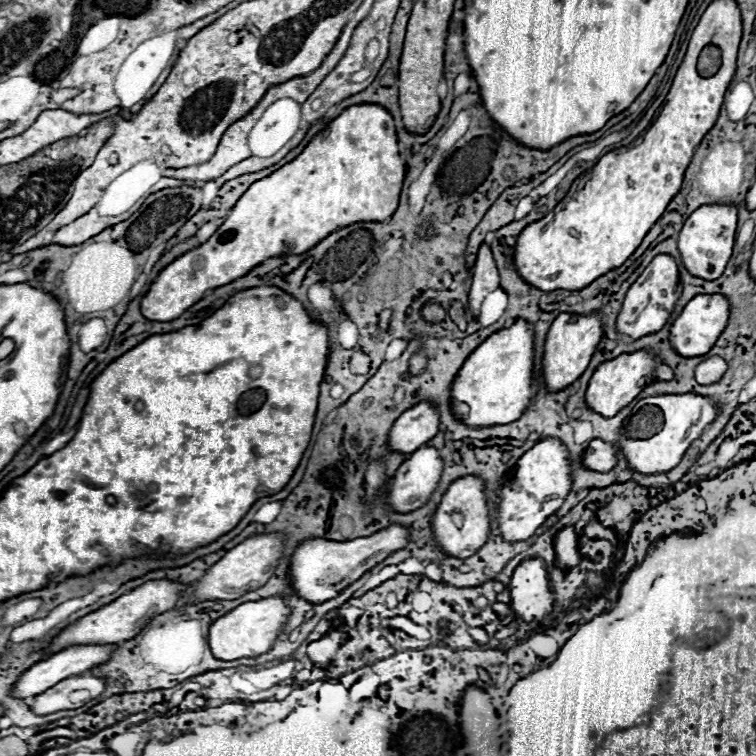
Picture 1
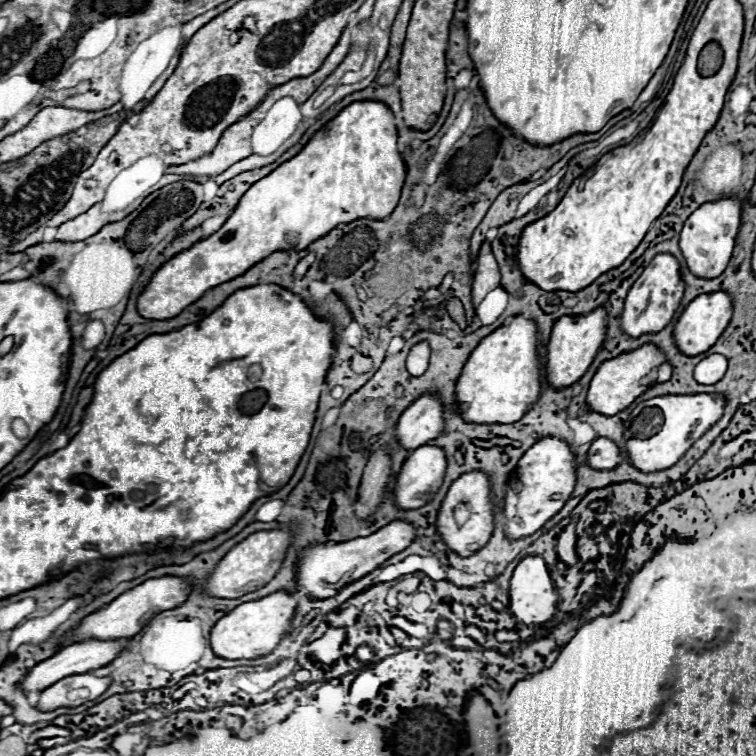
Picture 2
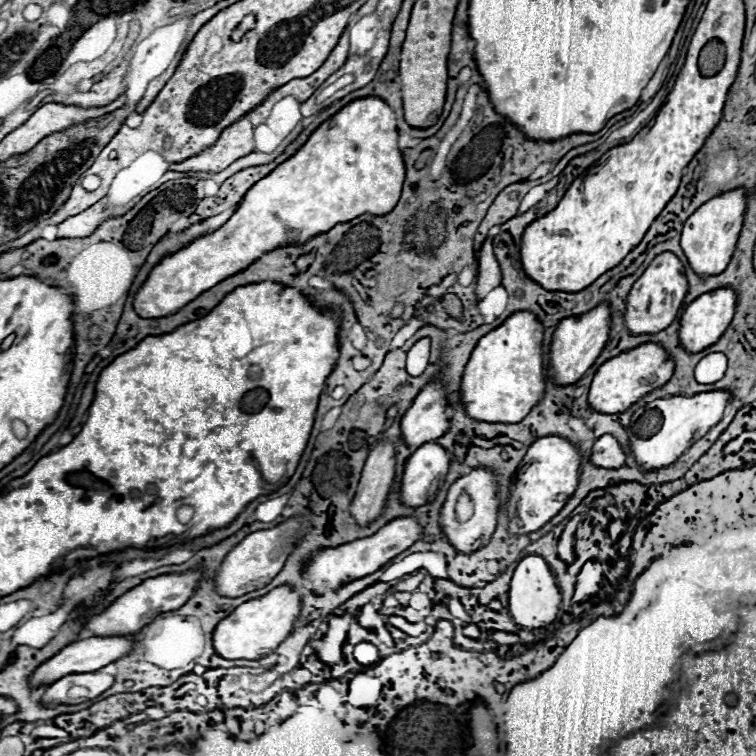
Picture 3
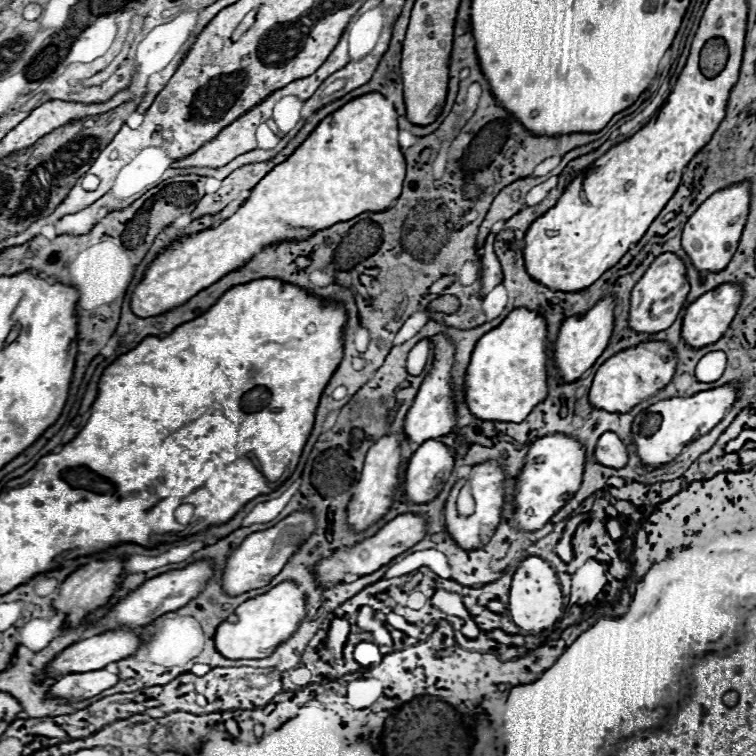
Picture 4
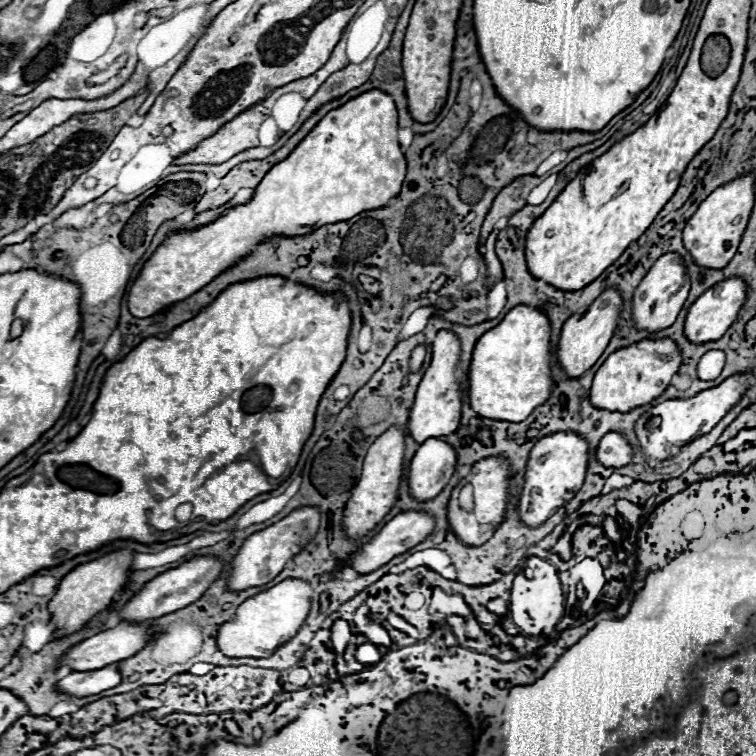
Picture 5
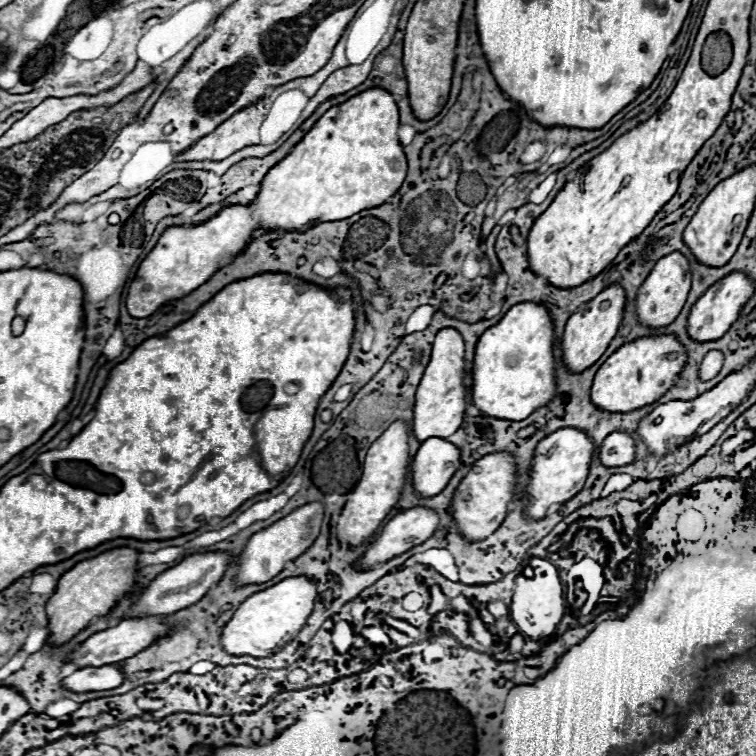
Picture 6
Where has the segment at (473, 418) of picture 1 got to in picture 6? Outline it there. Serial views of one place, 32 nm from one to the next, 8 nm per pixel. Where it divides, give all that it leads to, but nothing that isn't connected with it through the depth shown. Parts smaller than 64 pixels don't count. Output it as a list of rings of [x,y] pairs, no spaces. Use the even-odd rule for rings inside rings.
[[[520,302],[512,306],[504,318],[488,328],[478,344],[474,354],[474,386],[472,398],[474,404],[488,416],[508,418],[508,420],[524,420],[532,410],[546,406],[556,394],[556,358],[554,358],[554,320],[550,310],[542,302]]]

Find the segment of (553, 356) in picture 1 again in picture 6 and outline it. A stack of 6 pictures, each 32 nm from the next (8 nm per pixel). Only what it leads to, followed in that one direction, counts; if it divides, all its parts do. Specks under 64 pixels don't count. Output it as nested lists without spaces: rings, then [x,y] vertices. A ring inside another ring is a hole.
[[[612,284],[604,288],[596,298],[592,298],[582,310],[578,310],[568,318],[564,328],[564,338],[562,338],[562,360],[572,372],[590,368],[606,352],[608,344],[612,342],[612,338],[620,328],[624,306],[626,306],[624,288],[618,284]]]

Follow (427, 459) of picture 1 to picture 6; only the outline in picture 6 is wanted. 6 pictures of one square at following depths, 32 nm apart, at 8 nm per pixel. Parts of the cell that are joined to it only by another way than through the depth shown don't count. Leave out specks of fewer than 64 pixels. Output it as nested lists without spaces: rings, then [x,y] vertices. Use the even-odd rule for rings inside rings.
[[[428,438],[422,442],[412,464],[412,482],[416,494],[432,496],[444,490],[452,474],[460,468],[460,448],[444,438]]]

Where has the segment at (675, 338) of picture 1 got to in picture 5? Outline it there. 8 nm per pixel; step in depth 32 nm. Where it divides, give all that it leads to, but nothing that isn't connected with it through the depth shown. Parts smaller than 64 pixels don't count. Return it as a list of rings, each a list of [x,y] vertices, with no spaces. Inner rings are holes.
[[[732,276],[714,284],[690,306],[686,316],[686,326],[684,326],[686,338],[690,342],[714,342],[716,338],[722,338],[726,330],[732,326],[732,322],[736,320],[738,310],[742,308],[746,298],[748,298],[748,284],[740,276]]]

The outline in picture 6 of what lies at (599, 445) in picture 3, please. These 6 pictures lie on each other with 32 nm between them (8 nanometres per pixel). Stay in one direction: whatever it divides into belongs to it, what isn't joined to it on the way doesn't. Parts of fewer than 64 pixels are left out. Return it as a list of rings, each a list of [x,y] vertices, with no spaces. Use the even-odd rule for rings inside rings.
[[[612,432],[606,436],[600,448],[600,460],[604,466],[624,466],[636,456],[636,442],[628,432]]]

